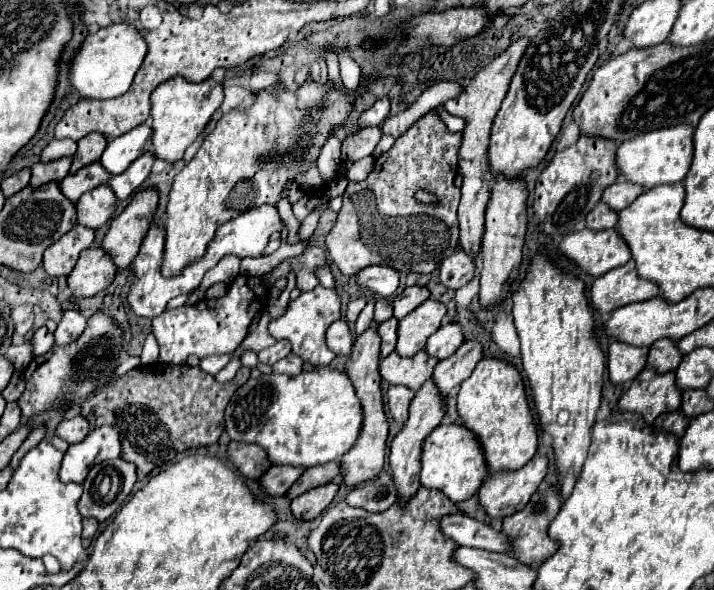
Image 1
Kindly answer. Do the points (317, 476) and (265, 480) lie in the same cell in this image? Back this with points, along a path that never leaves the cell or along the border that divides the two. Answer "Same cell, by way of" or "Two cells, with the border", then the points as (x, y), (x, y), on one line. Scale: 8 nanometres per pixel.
Two cells, with the border (284, 496), (288, 492), (288, 489), (290, 489), (290, 487), (304, 474), (305, 470)

